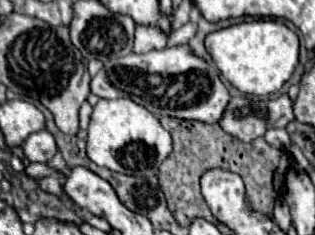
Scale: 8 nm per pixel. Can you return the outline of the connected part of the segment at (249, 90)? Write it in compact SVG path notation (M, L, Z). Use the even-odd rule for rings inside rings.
M257 19L209 33L205 47L221 75L247 95L263 97L277 93L291 79L299 63L299 37L289 27L273 19Z

